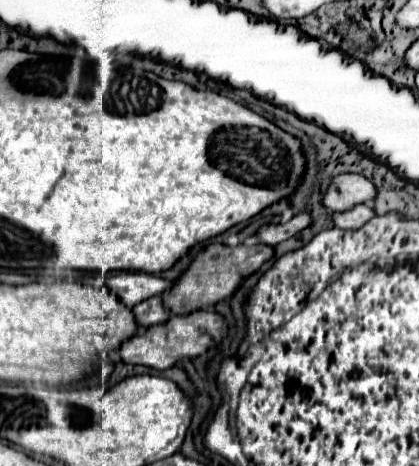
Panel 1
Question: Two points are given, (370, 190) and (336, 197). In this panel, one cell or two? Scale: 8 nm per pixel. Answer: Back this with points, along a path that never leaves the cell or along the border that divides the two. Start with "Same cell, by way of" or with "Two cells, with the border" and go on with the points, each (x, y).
Same cell, by way of (335, 199)

